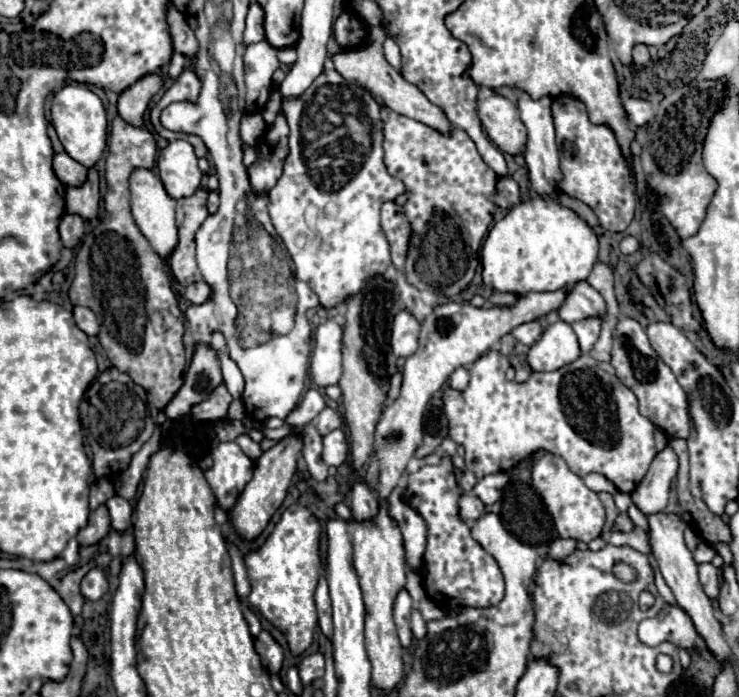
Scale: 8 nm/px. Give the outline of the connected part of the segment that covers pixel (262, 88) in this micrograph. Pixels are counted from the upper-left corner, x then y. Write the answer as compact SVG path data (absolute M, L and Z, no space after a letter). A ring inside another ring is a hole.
M260 41L246 47L244 67L246 67L246 105L252 109L262 109L270 97L272 73L280 67L278 49L268 41Z

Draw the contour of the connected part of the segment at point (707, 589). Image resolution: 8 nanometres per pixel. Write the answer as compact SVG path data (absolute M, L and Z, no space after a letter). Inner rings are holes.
M700 563L698 575L700 575L700 583L704 587L704 593L710 599L716 599L716 595L718 595L718 569L712 563Z

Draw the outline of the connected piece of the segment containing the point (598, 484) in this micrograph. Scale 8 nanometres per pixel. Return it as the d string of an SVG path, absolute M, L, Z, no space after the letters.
M598 473L586 475L586 477L584 477L584 483L586 483L592 491L596 491L596 493L600 493L600 491L608 491L608 493L612 493L612 495L618 493L618 489L614 489L614 485L612 485L606 477L602 477L602 475L598 475Z

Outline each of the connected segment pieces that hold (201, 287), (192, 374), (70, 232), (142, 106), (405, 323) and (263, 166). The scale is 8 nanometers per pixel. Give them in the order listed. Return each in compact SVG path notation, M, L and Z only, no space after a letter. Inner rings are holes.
M198 281L198 283L186 285L184 297L186 297L188 301L200 305L200 303L204 303L204 301L210 297L210 285L206 285L206 281Z
M198 343L194 349L192 365L184 377L184 385L164 409L168 421L176 421L180 415L188 413L188 409L194 403L204 401L208 393L220 385L220 381L222 381L222 371L216 351L206 343Z
M66 213L60 221L60 237L64 247L76 247L84 235L84 219L78 215Z
M146 75L140 81L136 81L132 87L128 87L118 99L120 117L138 129L146 129L144 113L148 109L152 95L162 87L162 83L164 83L164 77Z
M400 311L394 317L394 325L392 325L392 351L396 357L410 357L416 347L418 347L418 331L420 331L420 323L408 313L408 311Z
M278 111L276 121L268 127L266 139L258 143L258 157L248 167L248 179L254 193L266 195L282 175L282 165L288 153L288 123L286 115Z

